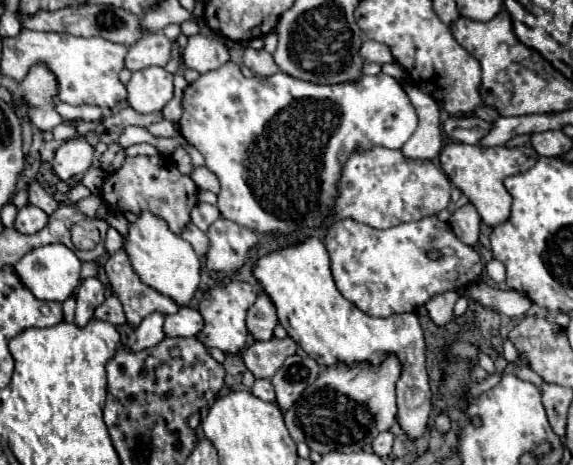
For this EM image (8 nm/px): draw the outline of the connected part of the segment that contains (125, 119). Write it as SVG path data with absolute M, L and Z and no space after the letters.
M125 107L125 109L121 109L119 113L103 119L103 125L107 127L107 131L117 131L117 133L121 133L121 131L123 131L125 127L129 127L129 125L137 125L137 127L145 127L145 129L147 129L151 123L161 121L161 119L163 119L161 111L159 111L159 113L141 115L141 113L137 113L135 109Z

